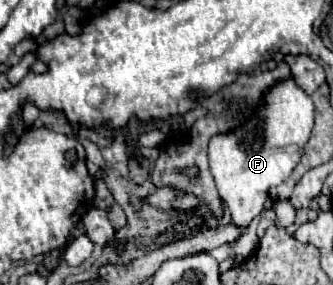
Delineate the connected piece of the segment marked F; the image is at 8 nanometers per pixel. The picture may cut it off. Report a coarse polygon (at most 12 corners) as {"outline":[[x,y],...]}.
{"outline":[[293,76],[251,124],[213,136],[215,186],[237,226],[289,178],[313,128]]}

